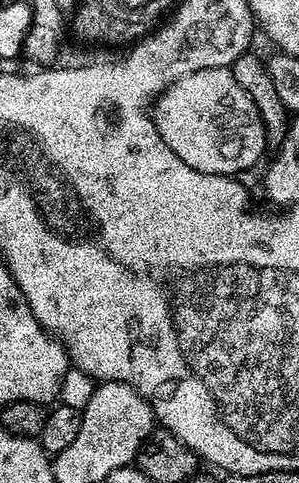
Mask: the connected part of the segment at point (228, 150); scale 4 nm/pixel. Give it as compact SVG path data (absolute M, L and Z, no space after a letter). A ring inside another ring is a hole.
M228 66L203 68L186 74L180 80L175 80L170 87L161 92L154 101L150 112L152 121L156 123L158 134L186 166L194 166L202 175L239 177L239 172L252 168L264 156L264 147L270 144L262 118L258 114L258 106L250 102L250 94L238 86L232 77L232 69Z

